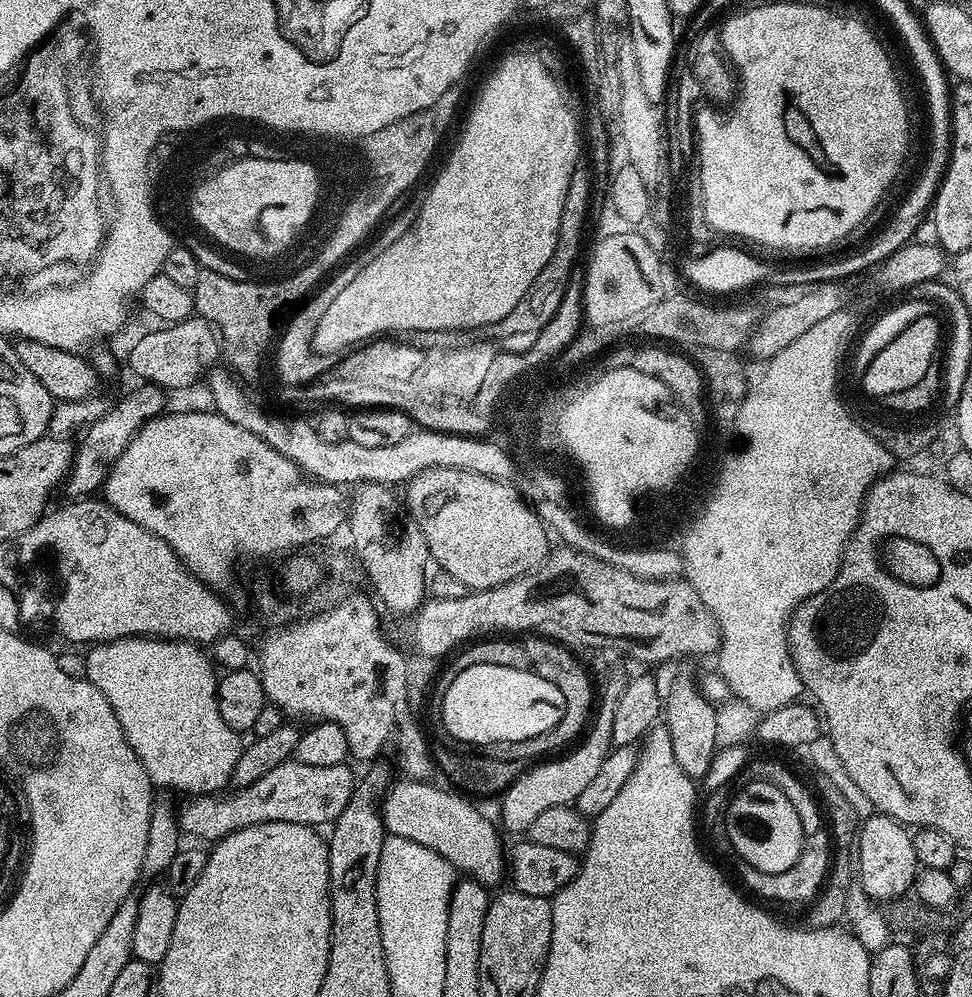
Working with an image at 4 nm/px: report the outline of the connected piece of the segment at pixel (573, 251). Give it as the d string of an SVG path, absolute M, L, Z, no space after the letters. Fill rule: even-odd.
M578 166L570 178L570 186L566 190L566 202L562 206L562 218L560 219L560 233L558 234L558 246L554 246L554 255L550 262L546 262L544 272L536 282L528 299L524 300L516 312L504 320L503 324L497 324L495 331L500 336L508 335L511 332L525 332L525 329L542 328L550 318L554 318L554 310L562 302L562 294L566 294L566 286L570 282L572 268L578 263L576 256L580 252L580 235L584 232L584 219L590 213L590 201L594 195L593 181L590 179L590 172L587 167Z

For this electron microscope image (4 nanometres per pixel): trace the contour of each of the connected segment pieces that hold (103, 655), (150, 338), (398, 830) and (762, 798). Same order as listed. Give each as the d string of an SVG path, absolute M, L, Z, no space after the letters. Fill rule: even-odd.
M126 636L121 640L97 643L86 656L86 679L102 690L106 702L110 702L126 742L134 754L138 754L146 774L157 789L177 788L183 794L216 794L229 787L234 768L238 766L242 751L241 733L226 726L222 714L218 714L218 680L215 675L212 677L213 665L209 657L205 653L204 657L199 651L203 652L187 640Z
M196 314L181 324L156 327L160 328L146 333L128 352L128 364L134 375L141 376L141 381L171 390L194 383L196 376L203 377L206 370L213 367L212 336L217 329L210 321Z
M400 778L396 785L393 783L383 793L384 804L382 800L378 811L384 819L385 833L398 838L410 838L410 842L418 842L418 846L434 850L442 858L446 858L453 869L460 871L461 868L465 877L474 879L479 884L493 886L503 876L505 879L506 848L504 852L500 845L500 836L496 833L497 825L492 825L472 805L475 803L471 799L432 783Z
M755 781L739 789L728 801L723 822L733 850L741 856L740 860L745 865L756 867L766 874L780 874L798 862L806 833L798 820L797 811L790 806L789 798L777 786Z

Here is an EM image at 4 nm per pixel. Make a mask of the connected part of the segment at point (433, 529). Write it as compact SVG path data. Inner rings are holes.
M427 468L408 481L406 491L407 515L426 538L429 557L435 563L437 560L444 567L441 569L463 584L465 589L493 588L525 576L527 572L537 568L550 551L549 529L530 507L529 501L511 483L466 470Z

